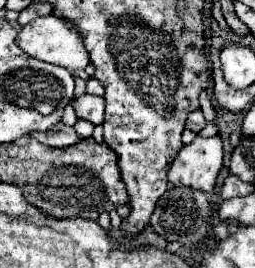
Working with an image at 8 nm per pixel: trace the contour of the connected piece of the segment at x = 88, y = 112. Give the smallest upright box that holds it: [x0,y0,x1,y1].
[71,93,105,125]

